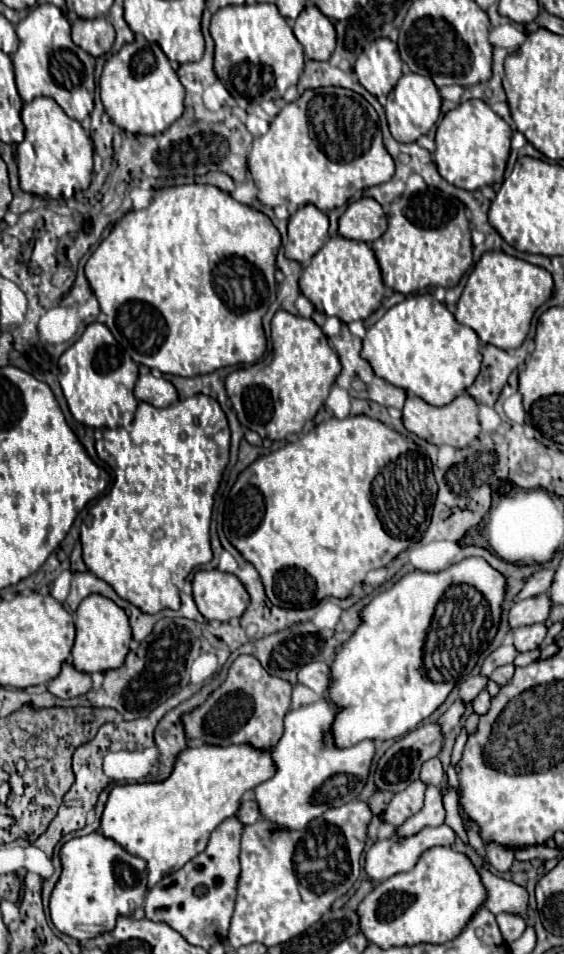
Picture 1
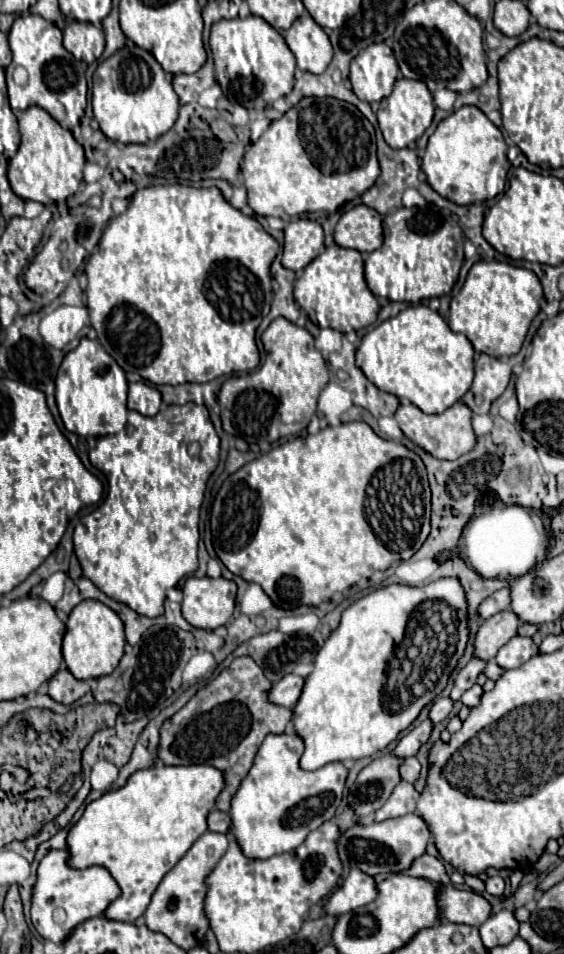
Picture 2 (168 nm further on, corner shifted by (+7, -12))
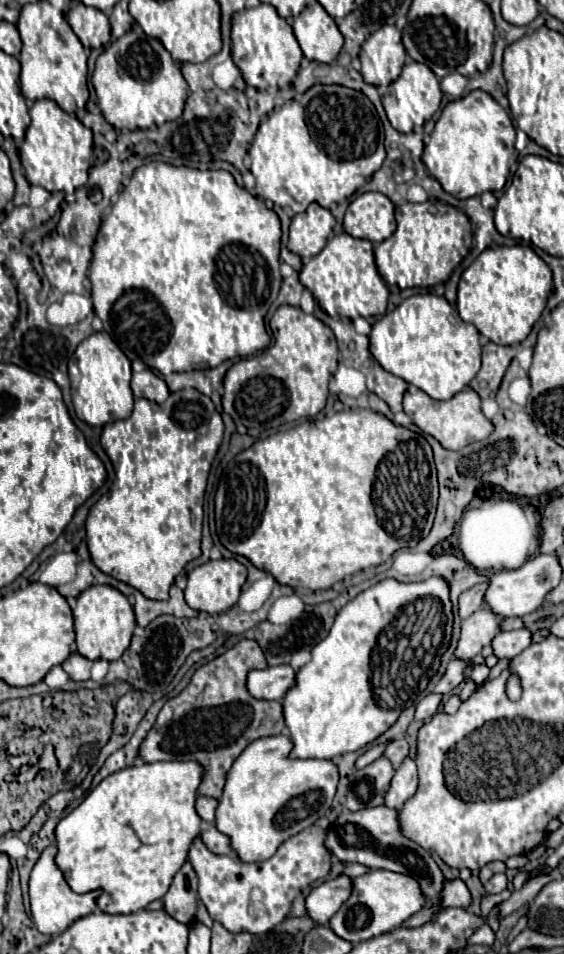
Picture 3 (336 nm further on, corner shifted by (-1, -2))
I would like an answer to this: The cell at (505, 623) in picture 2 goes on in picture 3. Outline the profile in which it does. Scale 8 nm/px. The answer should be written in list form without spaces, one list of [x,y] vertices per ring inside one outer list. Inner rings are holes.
[[[482,608],[470,618],[466,618],[462,624],[462,636],[456,648],[456,658],[474,658],[482,652],[484,646],[490,646],[492,638],[502,632],[500,622],[502,618],[498,614],[492,614],[492,610],[488,608]]]

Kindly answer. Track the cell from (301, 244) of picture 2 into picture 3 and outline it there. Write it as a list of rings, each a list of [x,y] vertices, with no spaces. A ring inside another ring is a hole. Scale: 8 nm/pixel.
[[[310,204],[306,212],[296,214],[290,224],[290,240],[288,250],[298,254],[300,258],[312,258],[316,256],[328,242],[332,228],[334,228],[334,216],[330,210]]]

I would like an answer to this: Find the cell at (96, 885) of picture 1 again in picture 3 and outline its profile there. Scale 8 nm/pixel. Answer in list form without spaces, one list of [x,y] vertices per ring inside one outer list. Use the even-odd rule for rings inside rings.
[[[48,846],[40,854],[40,858],[38,858],[38,862],[36,862],[36,866],[30,874],[30,910],[32,910],[34,924],[42,934],[58,936],[74,920],[78,920],[86,914],[92,914],[96,910],[98,896],[100,896],[100,890],[92,890],[92,892],[86,892],[86,894],[76,894],[68,886],[62,870],[56,866],[56,846]]]

